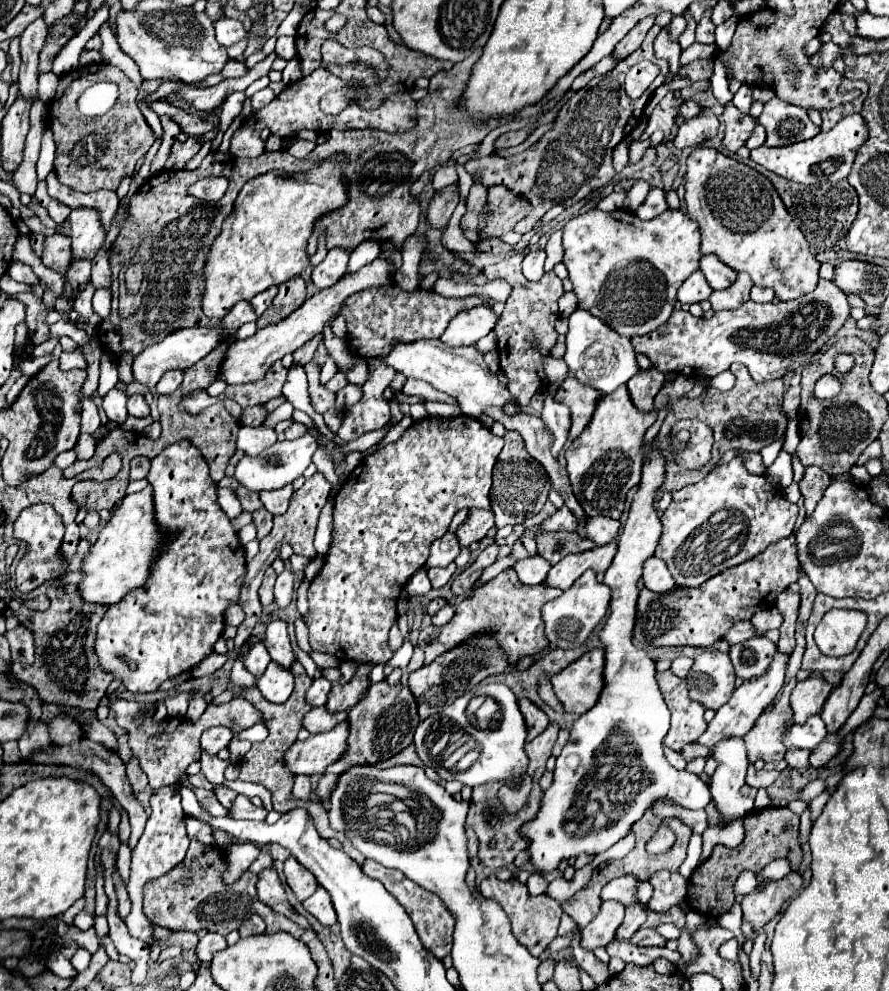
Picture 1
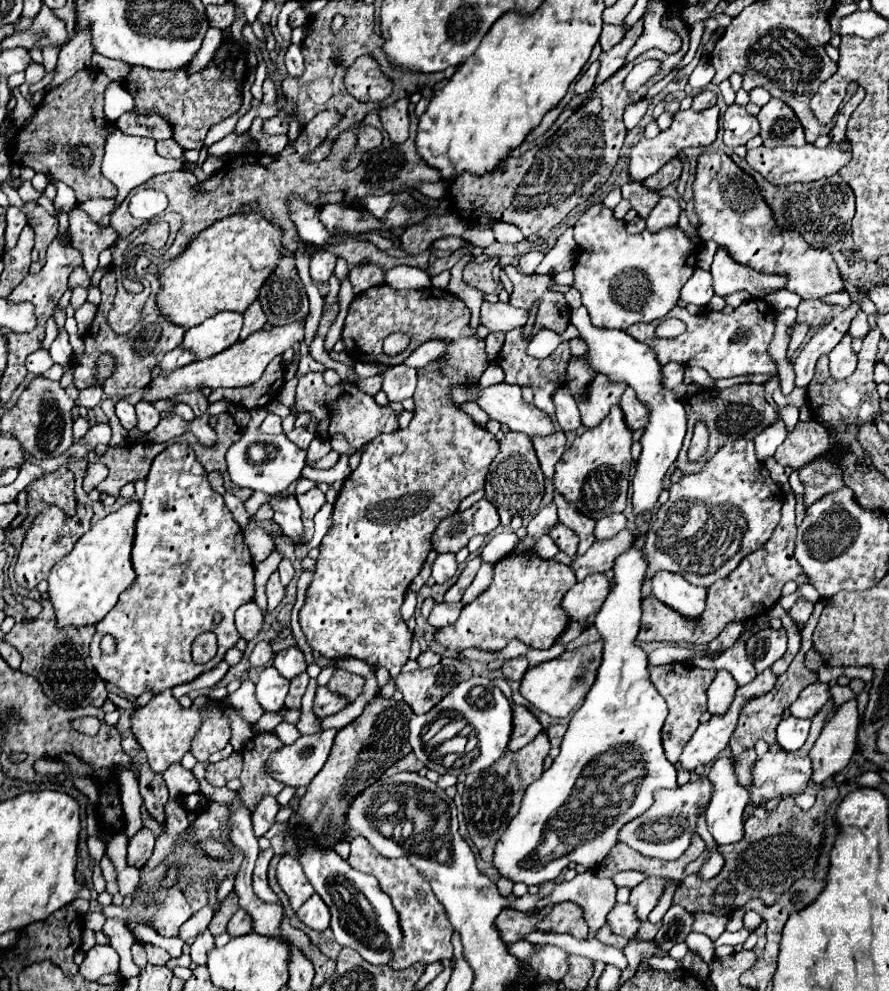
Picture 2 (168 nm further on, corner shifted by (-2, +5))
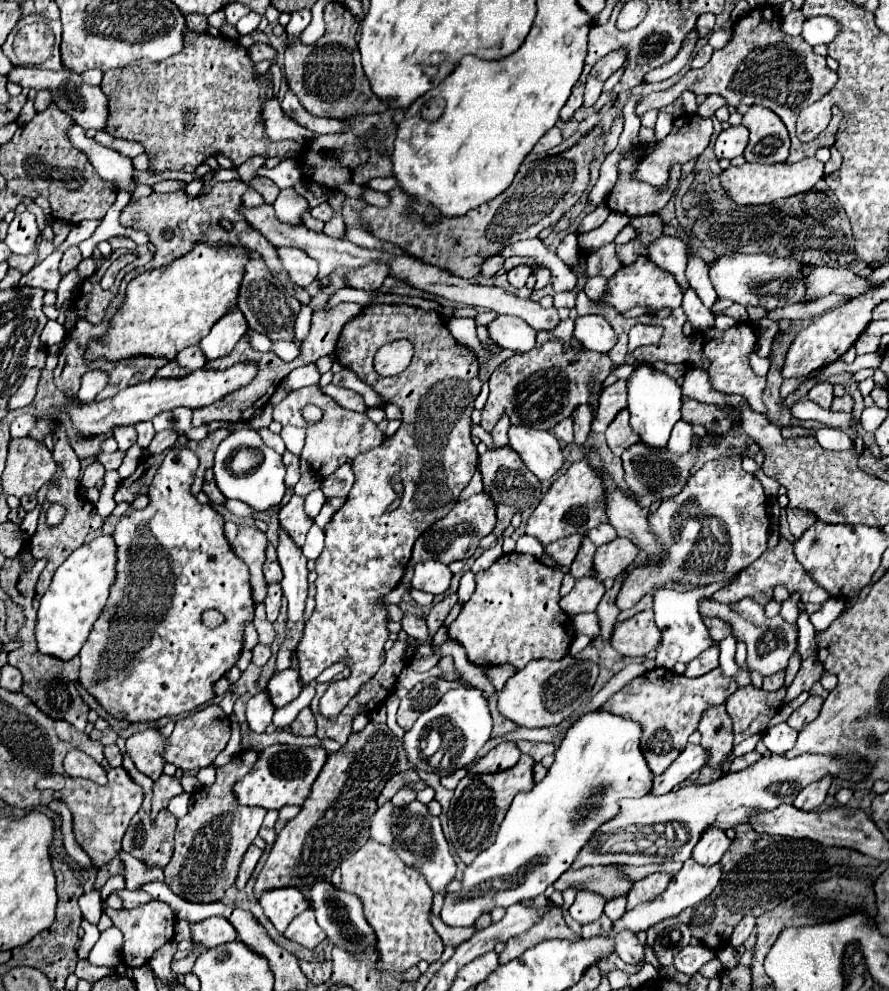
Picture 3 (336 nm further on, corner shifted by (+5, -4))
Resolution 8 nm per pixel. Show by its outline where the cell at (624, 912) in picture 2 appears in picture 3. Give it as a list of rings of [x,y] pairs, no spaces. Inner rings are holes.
[[[629,930],[621,932],[617,938],[615,938],[615,952],[619,954],[619,958],[627,964],[643,964],[645,962],[645,952],[643,952],[643,946],[637,942],[637,936]]]

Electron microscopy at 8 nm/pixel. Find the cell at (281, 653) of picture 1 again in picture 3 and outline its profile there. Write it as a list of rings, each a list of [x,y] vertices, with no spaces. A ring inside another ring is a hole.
[[[289,668],[287,672],[279,672],[275,674],[269,684],[267,690],[271,694],[271,702],[275,708],[283,708],[289,702],[293,702],[299,692],[301,692],[301,684],[299,684],[299,672]]]

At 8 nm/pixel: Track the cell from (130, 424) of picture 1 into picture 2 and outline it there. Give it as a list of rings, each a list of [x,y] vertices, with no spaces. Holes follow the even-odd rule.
[[[176,403],[170,412],[162,412],[160,415],[161,418],[166,418],[169,415],[179,415],[187,422],[195,419],[192,409],[185,403]]]

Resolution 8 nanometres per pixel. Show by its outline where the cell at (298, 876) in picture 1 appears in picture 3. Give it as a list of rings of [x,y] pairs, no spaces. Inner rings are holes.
[[[281,888],[281,890],[269,890],[259,898],[259,904],[263,906],[265,916],[273,922],[277,932],[285,932],[289,922],[299,916],[303,910],[309,908],[307,900],[297,888]]]

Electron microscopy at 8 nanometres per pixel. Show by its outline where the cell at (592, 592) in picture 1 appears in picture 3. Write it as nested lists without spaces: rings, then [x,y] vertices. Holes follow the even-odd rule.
[[[589,576],[577,578],[573,590],[559,604],[569,616],[577,616],[581,612],[595,612],[603,594],[605,594],[605,588],[601,580],[589,578]]]

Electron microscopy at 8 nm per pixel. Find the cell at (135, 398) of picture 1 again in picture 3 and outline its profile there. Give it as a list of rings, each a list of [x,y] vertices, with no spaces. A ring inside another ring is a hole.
[[[141,422],[141,424],[135,426],[135,430],[137,430],[137,444],[139,444],[141,448],[147,448],[147,446],[151,444],[153,436],[155,436],[153,424],[151,424],[151,422]]]

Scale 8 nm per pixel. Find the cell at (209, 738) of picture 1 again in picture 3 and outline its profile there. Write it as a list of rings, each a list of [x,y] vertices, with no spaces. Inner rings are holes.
[[[207,706],[187,718],[175,722],[173,734],[167,738],[163,758],[165,762],[181,768],[181,770],[199,770],[203,766],[213,764],[217,754],[227,746],[231,734],[231,720],[219,706]]]

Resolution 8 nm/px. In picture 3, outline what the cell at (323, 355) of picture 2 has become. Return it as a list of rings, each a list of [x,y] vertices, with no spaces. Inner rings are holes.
[[[303,306],[301,308],[301,314],[297,314],[297,320],[295,320],[295,340],[301,342],[307,334],[309,334],[309,326],[311,326],[311,308],[309,306]]]

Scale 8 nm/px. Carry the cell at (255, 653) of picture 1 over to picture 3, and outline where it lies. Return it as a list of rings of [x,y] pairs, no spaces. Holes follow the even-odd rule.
[[[257,644],[255,648],[253,648],[253,664],[255,666],[265,666],[267,664],[267,660],[269,660],[269,656],[271,656],[271,648],[269,646],[265,646],[265,644]]]

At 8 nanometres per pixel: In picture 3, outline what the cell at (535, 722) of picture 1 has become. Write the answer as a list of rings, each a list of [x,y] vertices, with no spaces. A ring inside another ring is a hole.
[[[503,742],[497,748],[493,748],[485,758],[481,758],[477,764],[469,768],[469,774],[495,774],[503,772],[517,764],[521,752],[515,742]]]

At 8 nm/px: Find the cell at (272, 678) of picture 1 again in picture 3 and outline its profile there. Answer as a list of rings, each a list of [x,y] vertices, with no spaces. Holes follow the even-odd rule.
[[[267,694],[253,696],[247,702],[247,722],[249,722],[249,728],[253,732],[257,732],[257,734],[265,732],[265,728],[271,724],[273,712],[275,712],[275,706],[271,704]]]

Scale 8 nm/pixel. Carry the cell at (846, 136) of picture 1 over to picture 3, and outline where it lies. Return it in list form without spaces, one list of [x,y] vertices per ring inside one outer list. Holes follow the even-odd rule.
[[[805,158],[799,164],[743,164],[743,166],[729,166],[719,174],[719,182],[731,202],[739,206],[761,206],[771,204],[779,198],[789,198],[801,192],[809,192],[819,180],[823,178],[823,164],[817,158]]]

